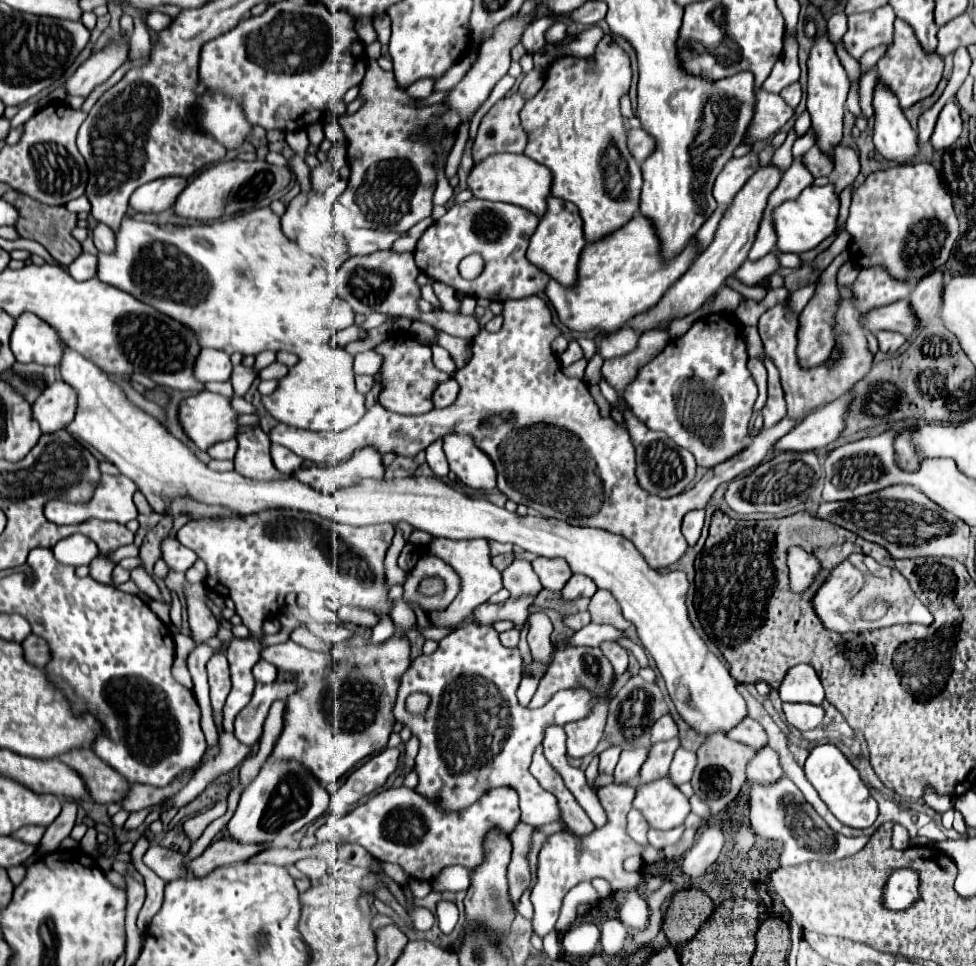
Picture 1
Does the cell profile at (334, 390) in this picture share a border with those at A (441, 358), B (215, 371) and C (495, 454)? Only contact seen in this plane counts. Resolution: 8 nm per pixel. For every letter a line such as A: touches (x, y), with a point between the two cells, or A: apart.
A: apart
B: touches (217, 349)
C: touches (299, 427)

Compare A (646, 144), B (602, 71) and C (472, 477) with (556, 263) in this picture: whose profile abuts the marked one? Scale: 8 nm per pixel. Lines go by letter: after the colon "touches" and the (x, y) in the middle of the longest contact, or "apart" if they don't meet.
A: apart
B: touches (578, 211)
C: apart

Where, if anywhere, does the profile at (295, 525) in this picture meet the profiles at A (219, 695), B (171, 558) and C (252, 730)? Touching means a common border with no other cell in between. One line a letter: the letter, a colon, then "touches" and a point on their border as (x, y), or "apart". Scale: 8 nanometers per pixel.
A: touches (230, 681)
B: touches (187, 547)
C: touches (245, 707)

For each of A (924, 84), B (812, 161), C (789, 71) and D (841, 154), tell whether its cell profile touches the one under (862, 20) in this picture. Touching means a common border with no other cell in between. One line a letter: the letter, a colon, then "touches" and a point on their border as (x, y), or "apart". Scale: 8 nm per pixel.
A: touches (893, 30)
B: apart
C: apart
D: apart

